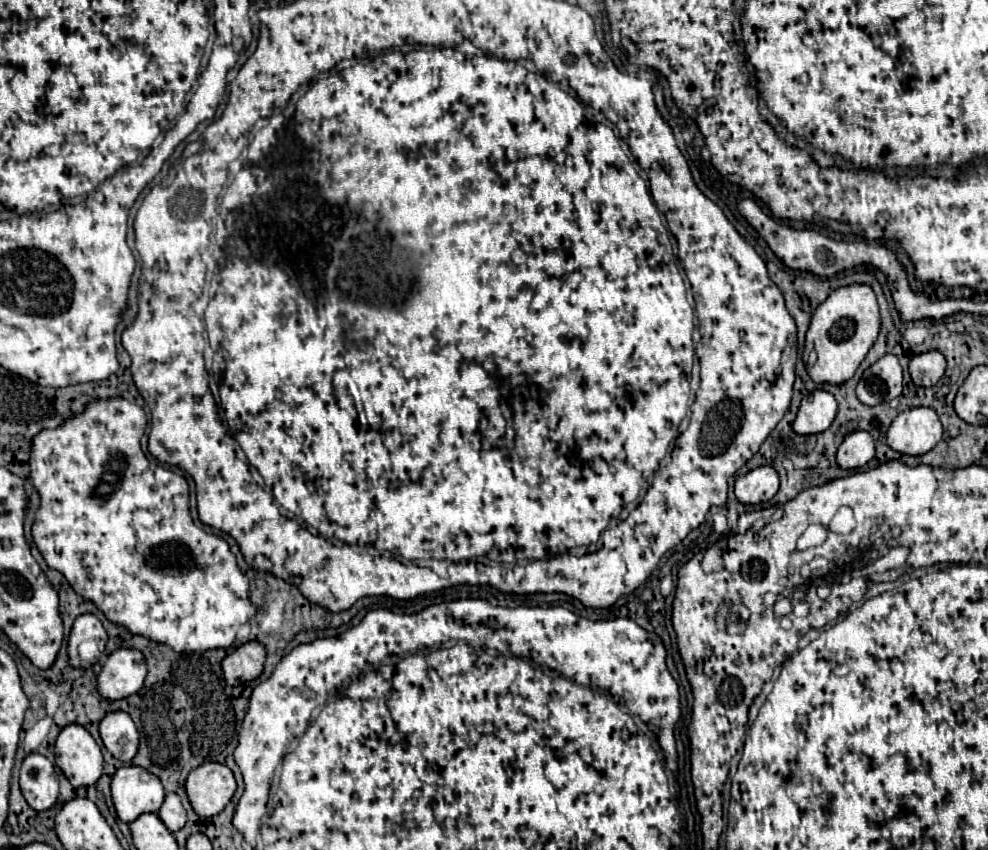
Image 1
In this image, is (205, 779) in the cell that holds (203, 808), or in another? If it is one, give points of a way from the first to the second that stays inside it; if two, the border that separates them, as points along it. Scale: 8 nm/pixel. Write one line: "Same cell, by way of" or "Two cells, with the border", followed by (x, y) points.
Same cell, by way of (203, 794)

